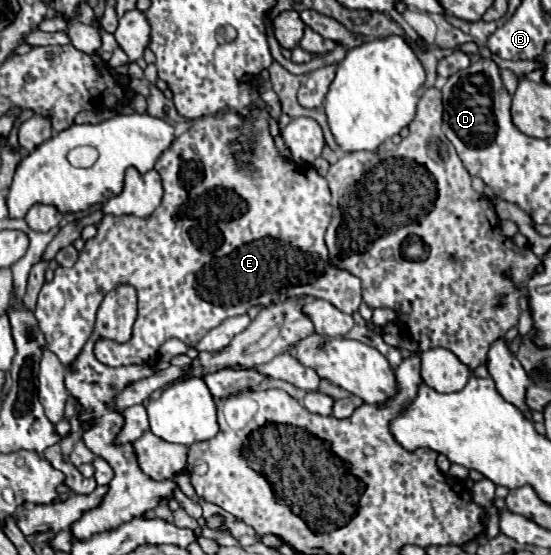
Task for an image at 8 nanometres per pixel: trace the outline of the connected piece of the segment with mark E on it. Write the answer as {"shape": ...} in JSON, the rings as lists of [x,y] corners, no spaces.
{"shape":[[[264,102],[252,104],[248,110],[254,134],[248,164],[240,160],[244,144],[238,138],[244,132],[244,118],[238,112],[222,112],[220,122],[214,118],[200,118],[194,120],[190,128],[179,125],[186,122],[178,123],[175,126],[176,140],[154,166],[164,184],[162,204],[148,218],[106,214],[96,226],[96,236],[86,240],[76,264],[72,268],[58,266],[52,282],[42,286],[34,316],[48,348],[60,358],[62,364],[72,364],[72,360],[80,354],[82,346],[92,334],[96,310],[102,298],[120,284],[130,284],[136,288],[138,314],[132,338],[128,342],[100,342],[100,362],[106,366],[156,362],[158,348],[168,338],[178,338],[188,346],[196,346],[208,330],[216,328],[226,318],[246,314],[250,306],[268,306],[268,290],[272,302],[284,302],[292,296],[312,296],[334,304],[344,314],[354,314],[358,310],[362,302],[360,280],[350,272],[330,268],[328,262],[324,232],[332,218],[332,206],[326,178],[322,178],[314,166],[292,164],[292,160],[278,154],[274,138],[268,130],[270,112]]]}

